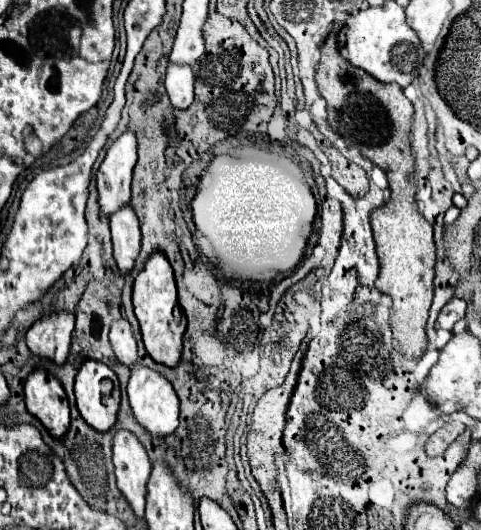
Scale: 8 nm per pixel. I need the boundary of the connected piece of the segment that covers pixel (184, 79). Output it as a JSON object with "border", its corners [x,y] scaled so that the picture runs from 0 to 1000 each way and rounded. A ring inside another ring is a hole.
{"border":[[[353,121],[345,136],[345,177],[353,185],[358,204],[391,204],[403,189],[403,140],[395,125],[378,121]]]}

